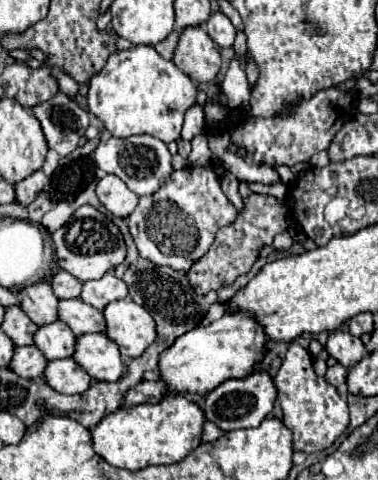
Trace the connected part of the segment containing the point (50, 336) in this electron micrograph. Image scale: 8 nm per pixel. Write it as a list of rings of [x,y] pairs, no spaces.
[[[52,322],[46,326],[40,326],[34,336],[36,346],[44,352],[48,360],[60,360],[60,358],[72,358],[74,356],[74,344],[76,336],[66,328],[66,324]]]

